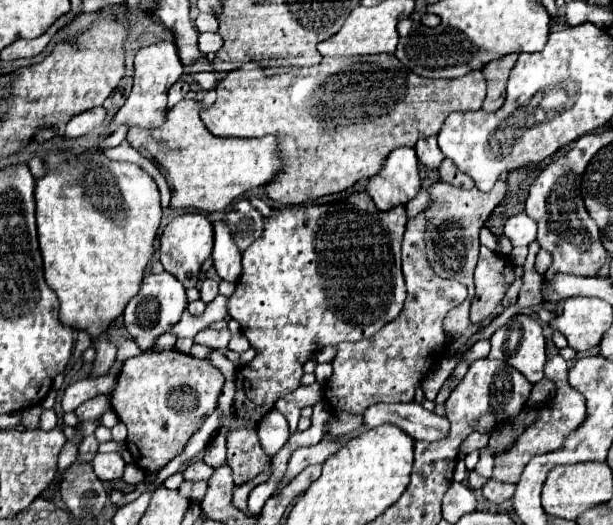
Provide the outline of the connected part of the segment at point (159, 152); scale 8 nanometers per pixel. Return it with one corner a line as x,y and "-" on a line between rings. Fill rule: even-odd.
215,89
206,91
203,101
182,99
166,113
162,127
130,127
126,135
134,149
164,169
164,177
172,191
172,209
196,207
206,213
222,211
236,197
248,193
254,187
270,183
284,169
284,159
278,153
278,139
274,135
266,135
264,139
214,137
206,129
200,117
200,109
213,105
215,101

